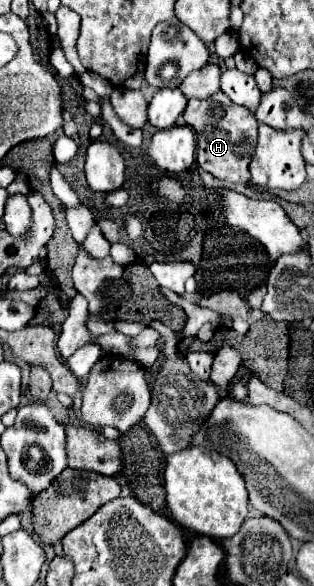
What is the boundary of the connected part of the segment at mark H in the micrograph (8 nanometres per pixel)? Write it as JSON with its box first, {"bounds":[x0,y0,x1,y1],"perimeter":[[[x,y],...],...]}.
{"bounds":[183,92,257,184],"perimeter":[[[221,92],[207,100],[189,100],[183,112],[187,126],[195,130],[197,138],[197,164],[227,184],[249,182],[249,160],[257,144],[257,120],[249,108],[231,102]]]}

